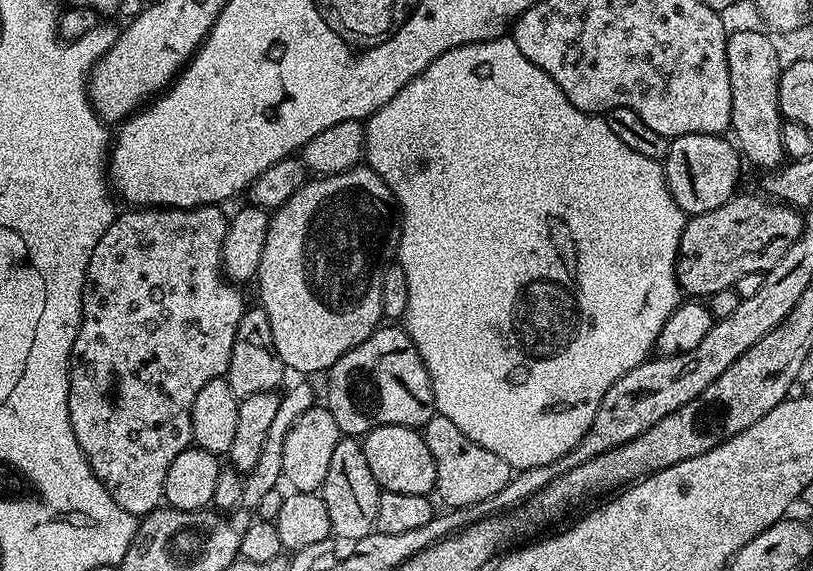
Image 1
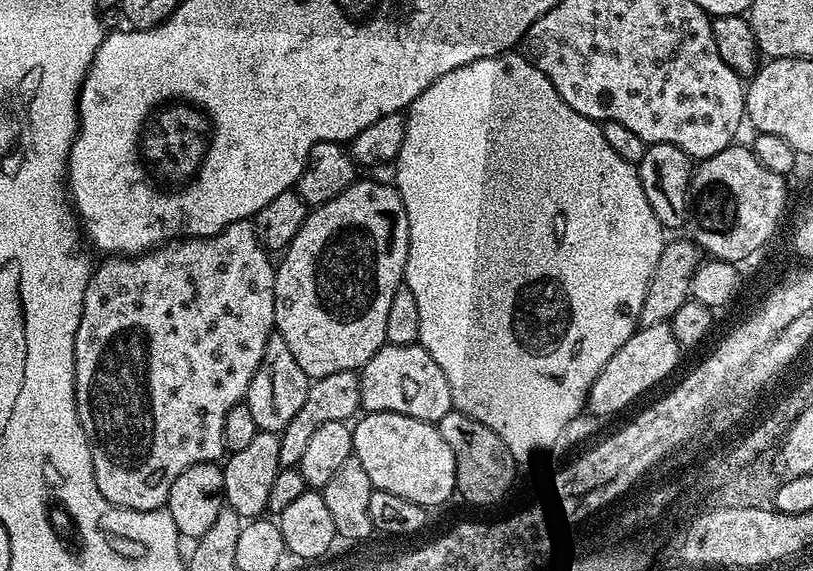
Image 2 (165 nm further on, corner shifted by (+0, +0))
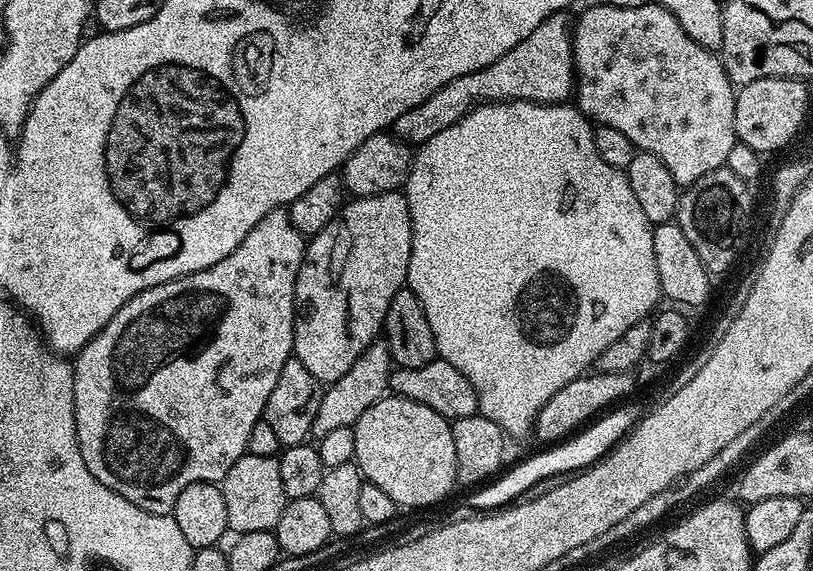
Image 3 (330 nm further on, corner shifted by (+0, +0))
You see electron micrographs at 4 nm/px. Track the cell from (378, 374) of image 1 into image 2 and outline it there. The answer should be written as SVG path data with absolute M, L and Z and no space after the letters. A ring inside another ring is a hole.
M419 342L406 346L385 343L374 354L374 358L370 358L370 362L359 369L358 375L360 407L365 413L393 412L435 422L453 411L450 382L446 382L446 374L442 374L438 362L430 358Z

